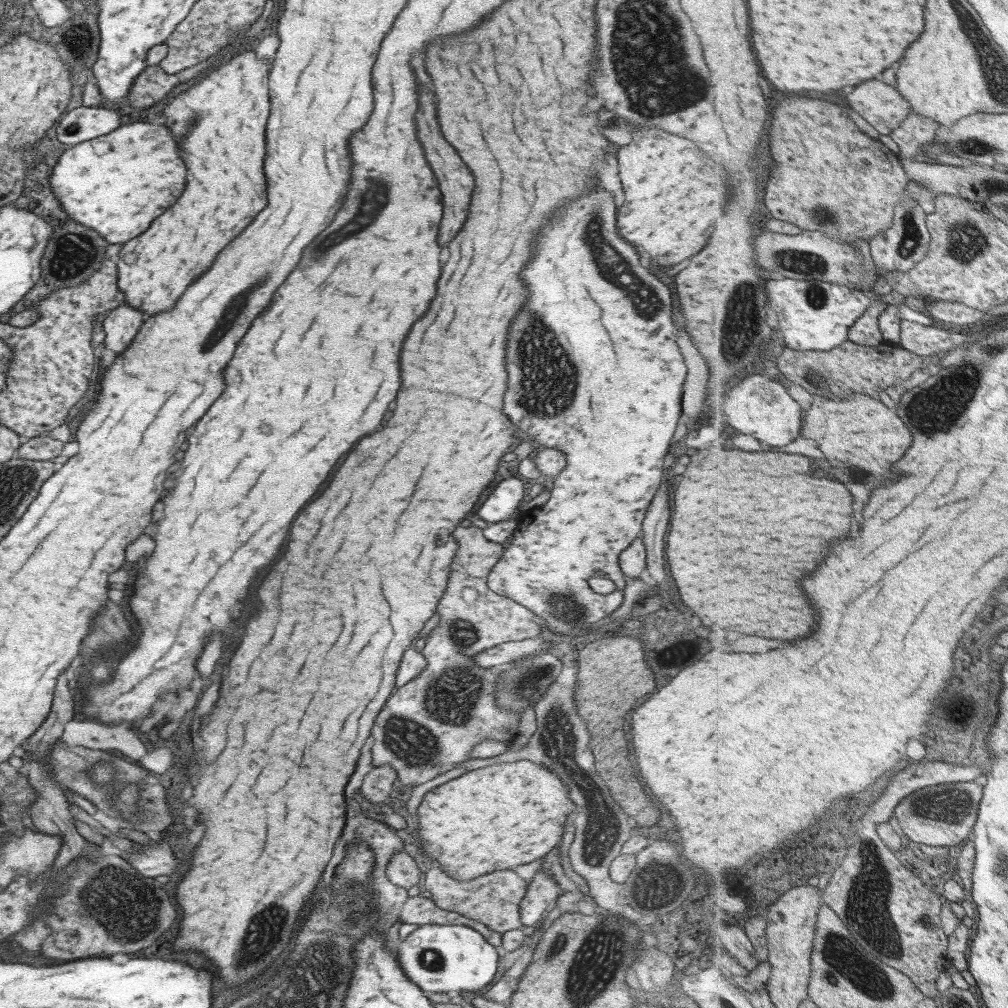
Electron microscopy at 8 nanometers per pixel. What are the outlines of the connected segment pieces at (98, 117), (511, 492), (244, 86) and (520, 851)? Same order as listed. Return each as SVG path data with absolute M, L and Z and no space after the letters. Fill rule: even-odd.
M81 106L55 122L55 136L63 146L77 145L115 130L120 124L119 117L111 110Z
M501 472L501 475L498 476L498 479L491 488L491 492L485 496L485 500L481 502L481 506L477 508L475 514L486 523L494 523L507 519L517 520L519 516L522 516L518 511L517 504L519 504L519 500L522 498L523 494L526 496L526 493L523 492L521 481L516 477L512 477L510 474Z
M251 46L237 48L237 52L231 54L227 60L215 65L213 70L197 78L197 82L193 82L189 88L167 100L160 113L165 118L165 126L169 126L169 132L173 134L173 140L177 142L177 154L181 154L181 160L185 162L187 186L183 188L175 204L169 206L169 210L165 210L157 220L153 220L143 234L122 244L114 259L116 283L118 289L125 294L125 302L129 306L120 304L107 312L102 322L105 337L99 342L98 349L109 350L116 356L121 354L121 350L127 350L137 328L141 326L141 312L153 316L157 312L169 310L179 294L185 290L185 286L199 278L209 268L217 252L231 238L235 238L265 206L265 176L261 162L265 154L263 130L267 120L267 106L267 62L257 58Z
M528 760L494 763L467 771L429 790L419 802L416 809L419 830L415 835L421 857L417 859L422 863L437 862L445 874L461 882L473 880L492 871L514 869L521 864L529 864L559 844L563 824L567 814L571 812L572 805L560 778ZM437 846L441 856L439 860ZM423 854L429 854L435 860L427 860Z

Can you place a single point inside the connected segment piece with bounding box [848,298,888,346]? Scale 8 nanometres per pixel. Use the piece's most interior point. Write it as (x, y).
(866, 331)

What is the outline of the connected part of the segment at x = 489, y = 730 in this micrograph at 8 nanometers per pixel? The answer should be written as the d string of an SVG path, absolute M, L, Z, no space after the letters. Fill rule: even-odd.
M457 526L453 530L453 540L457 542L457 550L449 567L446 590L441 595L441 600L437 602L437 610L435 610L439 622L426 634L420 652L426 660L425 668L413 680L397 688L387 698L371 728L371 736L375 740L371 748L373 766L381 766L381 764L392 766L396 778L403 786L413 787L423 784L438 774L457 767L457 763L469 759L469 751L479 741L493 739L509 743L514 738L519 724L519 714L512 710L501 710L501 714L497 714L491 696L495 686L493 680L497 676L495 672L475 666L469 656L485 650L487 644L491 648L502 642L537 637L539 633L541 618L513 600L493 593L487 587L486 577L489 575L489 570L503 554L501 545L486 539L482 530L475 526L467 526L467 528Z

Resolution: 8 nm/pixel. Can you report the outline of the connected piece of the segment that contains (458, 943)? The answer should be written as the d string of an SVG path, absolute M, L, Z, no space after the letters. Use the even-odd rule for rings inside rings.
M424 924L413 930L396 949L396 959L405 976L422 991L473 992L487 986L497 972L497 953L477 931L463 925Z

